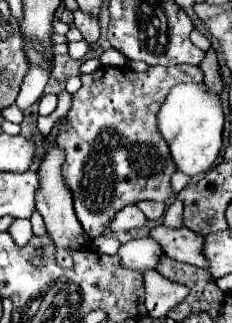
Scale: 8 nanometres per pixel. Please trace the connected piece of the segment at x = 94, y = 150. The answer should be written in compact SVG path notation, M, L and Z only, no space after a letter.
M176 64L176 66L166 66L166 68L164 68L164 66L154 66L154 68L148 68L146 72L134 72L134 70L130 70L130 68L112 68L112 66L104 70L104 66L102 66L102 68L98 68L96 72L84 74L84 76L80 76L80 78L82 78L82 88L80 88L76 94L72 94L72 108L70 108L70 112L68 112L68 120L72 122L72 130L60 132L60 134L58 134L58 144L66 150L64 176L66 176L66 180L68 180L68 186L70 186L70 190L72 190L72 196L74 196L74 210L76 210L76 216L78 216L82 228L84 228L92 238L96 238L96 236L100 236L100 234L104 232L106 224L114 218L114 214L116 214L118 210L122 210L124 206L128 206L128 204L138 204L138 202L142 202L142 200L168 200L168 198L172 196L172 190L170 190L170 176L176 172L176 168L174 168L174 162L172 162L172 158L170 158L168 146L166 146L166 144L156 144L156 114L158 114L160 106L164 104L168 92L170 92L176 84L180 84L180 82L200 84L200 82L204 80L204 74L202 74L202 70L200 70L198 66L190 66L190 64Z

